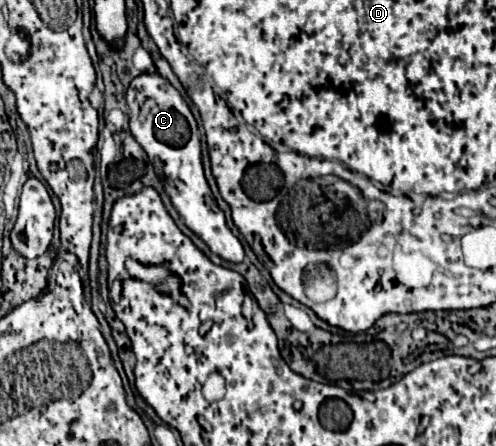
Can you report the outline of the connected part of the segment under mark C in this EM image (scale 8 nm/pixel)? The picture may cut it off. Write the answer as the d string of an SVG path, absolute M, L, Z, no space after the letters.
M144 72L130 82L126 90L126 102L130 116L130 132L144 148L148 158L154 162L154 166L160 168L162 160L162 174L166 178L164 190L170 196L178 214L184 218L184 224L194 234L198 234L208 244L208 248L220 258L228 262L242 262L245 257L243 245L226 226L224 212L218 208L204 178L200 134L186 100L166 78L162 78L160 74L152 76Z

